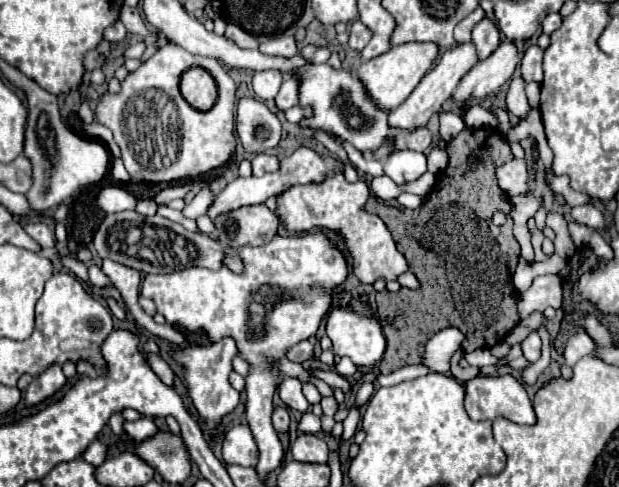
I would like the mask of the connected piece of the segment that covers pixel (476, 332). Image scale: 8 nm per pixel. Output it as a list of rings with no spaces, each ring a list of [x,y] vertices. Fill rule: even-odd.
[[[466,128],[462,134],[458,134],[448,142],[446,150],[450,156],[450,164],[444,172],[438,174],[432,192],[424,198],[420,208],[416,210],[390,208],[382,204],[376,196],[370,196],[366,202],[366,210],[380,216],[386,222],[388,230],[396,240],[398,250],[404,254],[408,262],[410,272],[414,272],[420,282],[418,290],[400,288],[394,294],[380,292],[376,296],[378,314],[384,320],[388,320],[388,324],[384,326],[388,336],[388,350],[384,354],[384,360],[380,362],[382,374],[390,374],[408,364],[420,364],[420,354],[424,352],[426,340],[432,338],[444,326],[458,326],[466,334],[464,350],[472,352],[478,348],[492,348],[494,344],[502,342],[508,330],[512,330],[520,322],[514,302],[514,284],[512,284],[512,274],[520,258],[520,246],[512,234],[512,220],[508,220],[504,226],[494,226],[490,220],[496,210],[510,212],[510,200],[500,190],[494,176],[496,166],[512,158],[510,146],[492,128],[482,128],[482,130]],[[470,156],[476,156],[474,166],[468,164]]]

